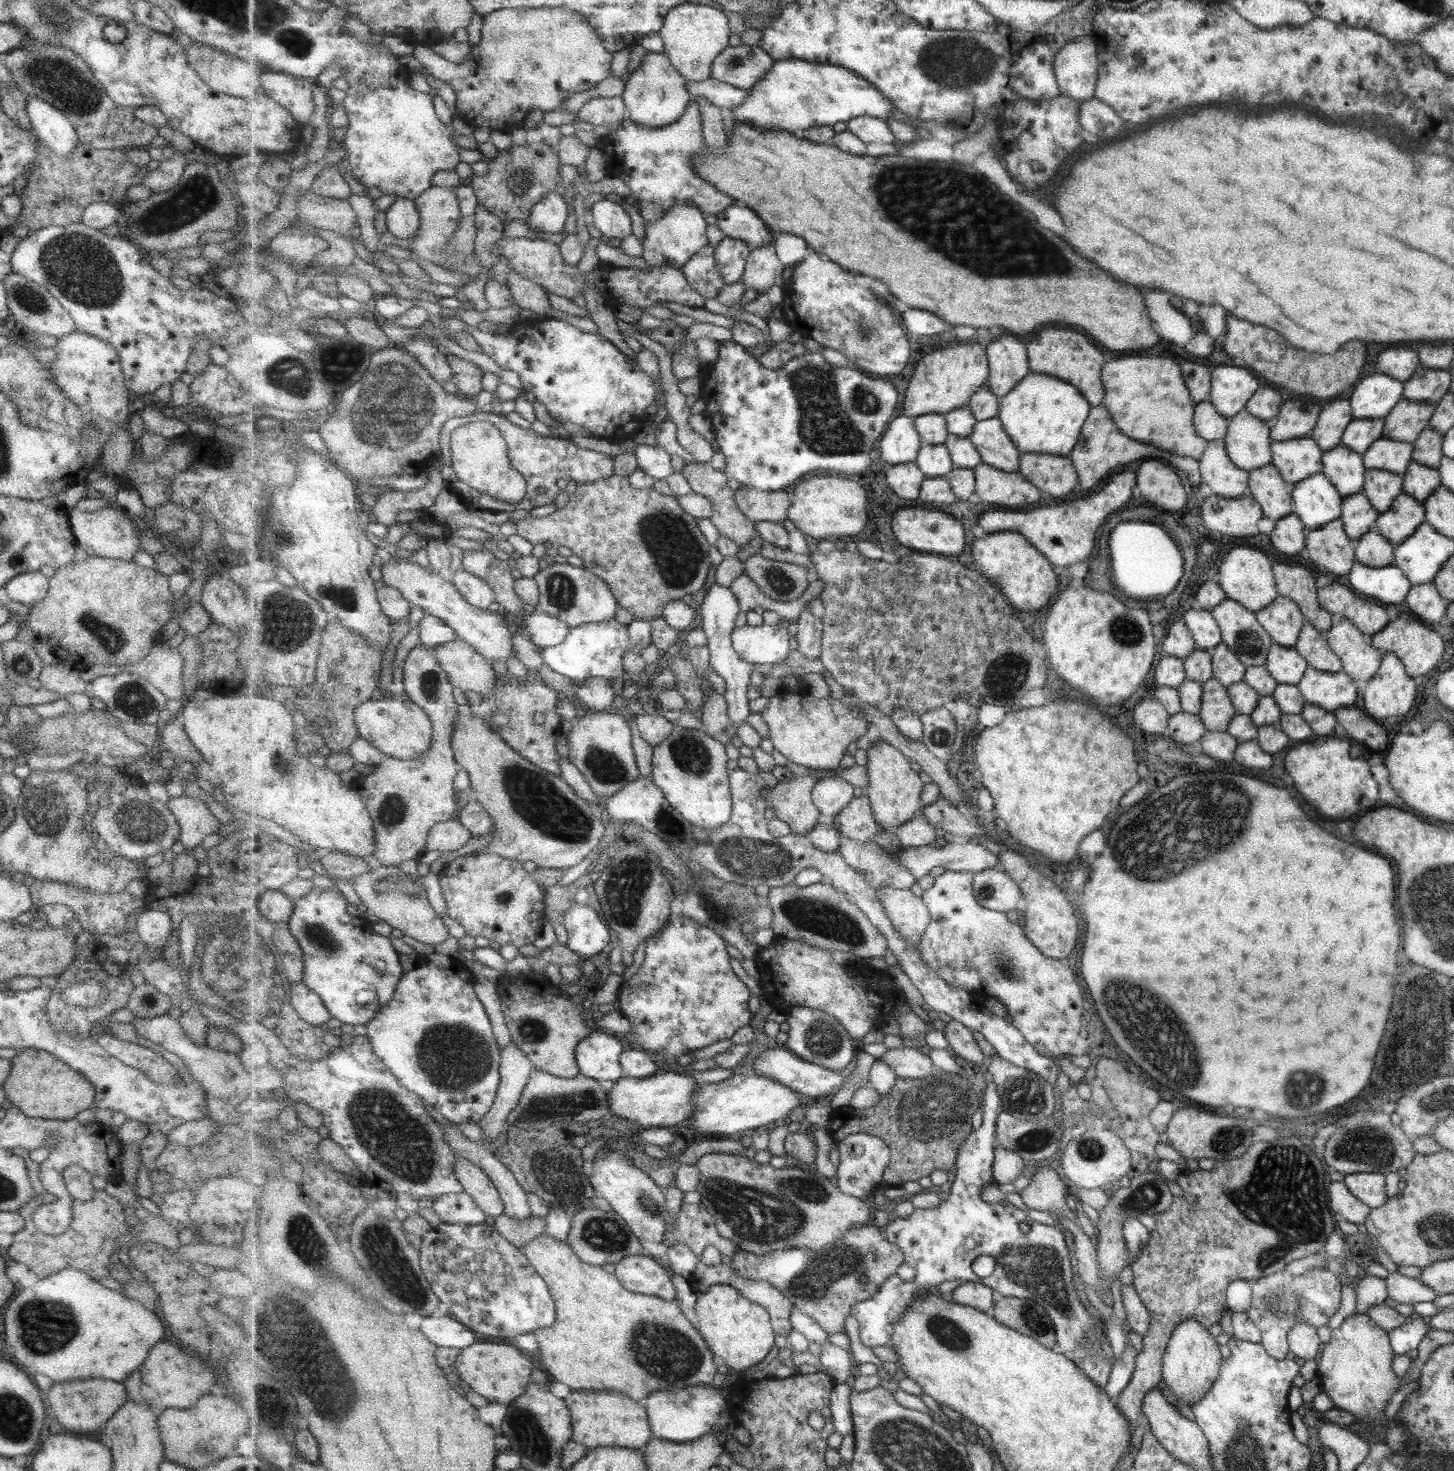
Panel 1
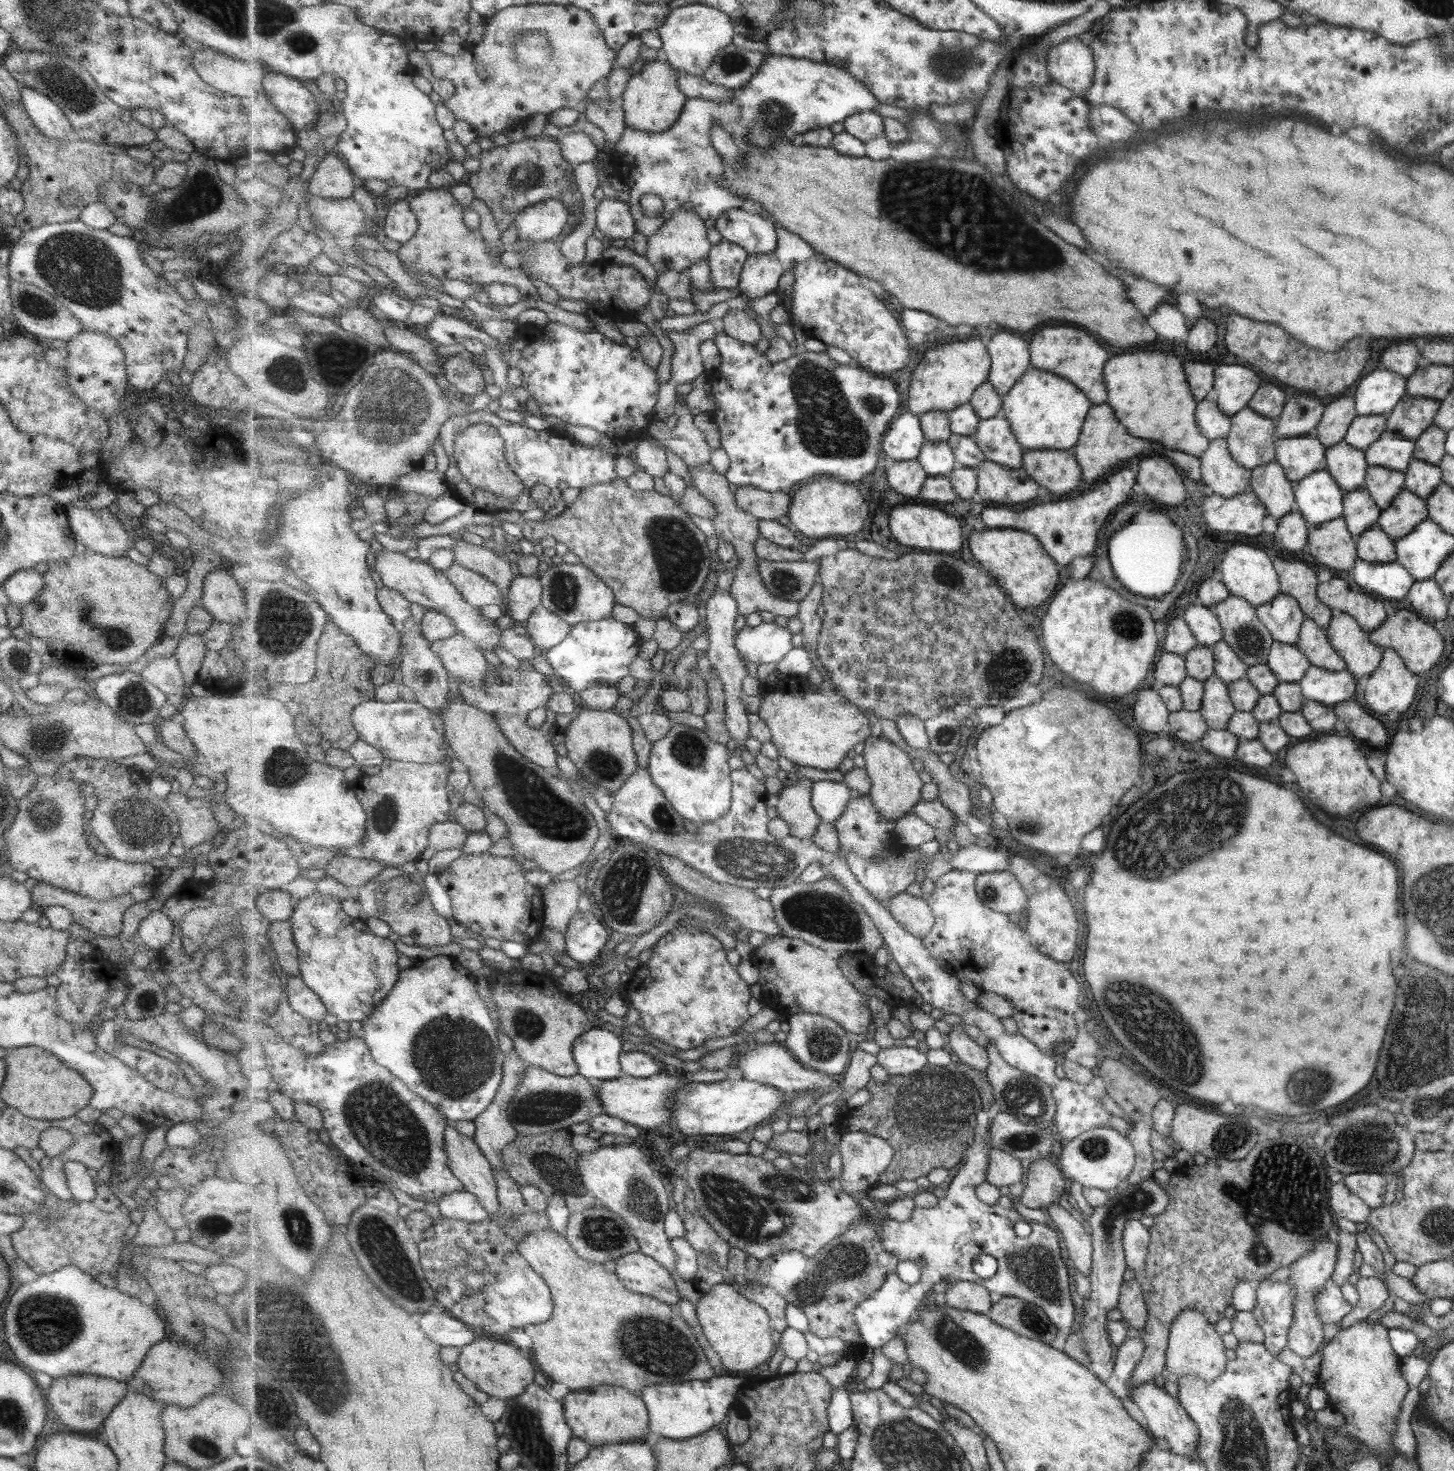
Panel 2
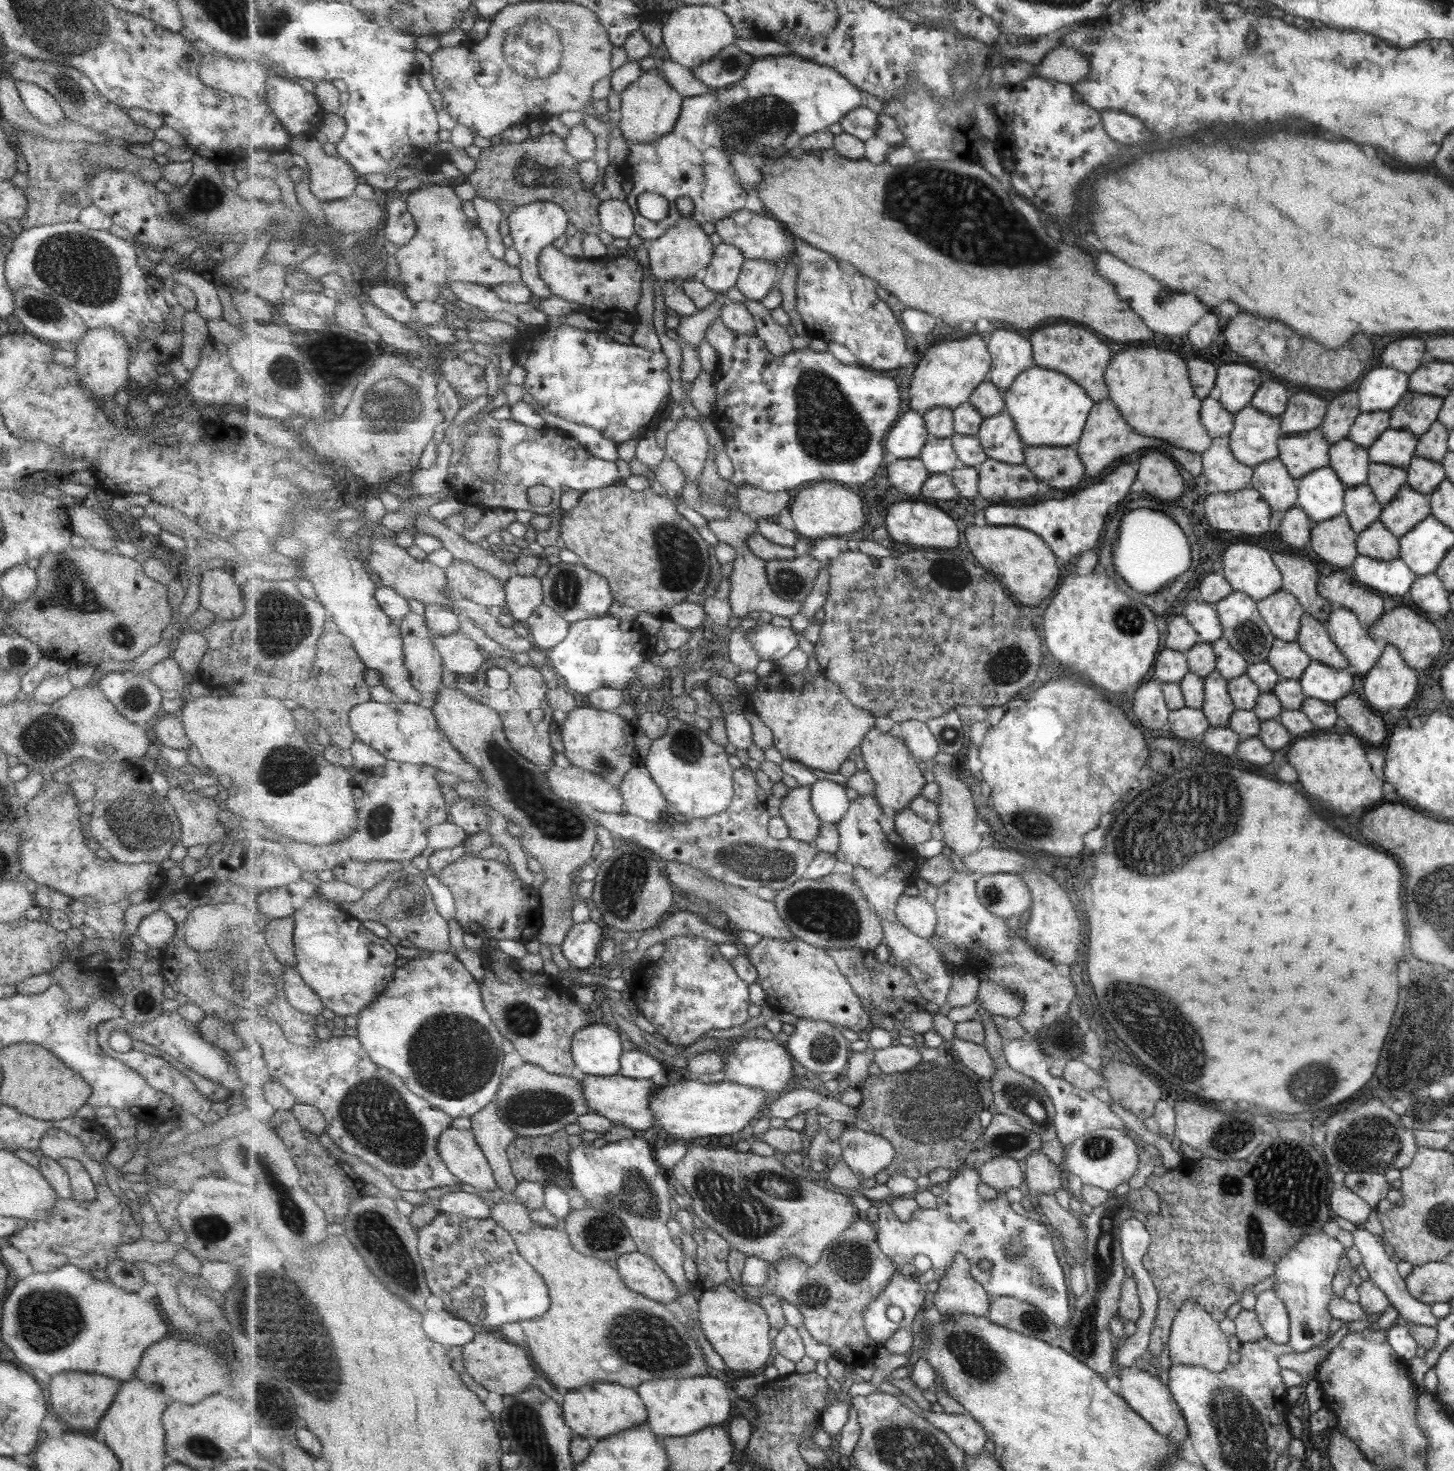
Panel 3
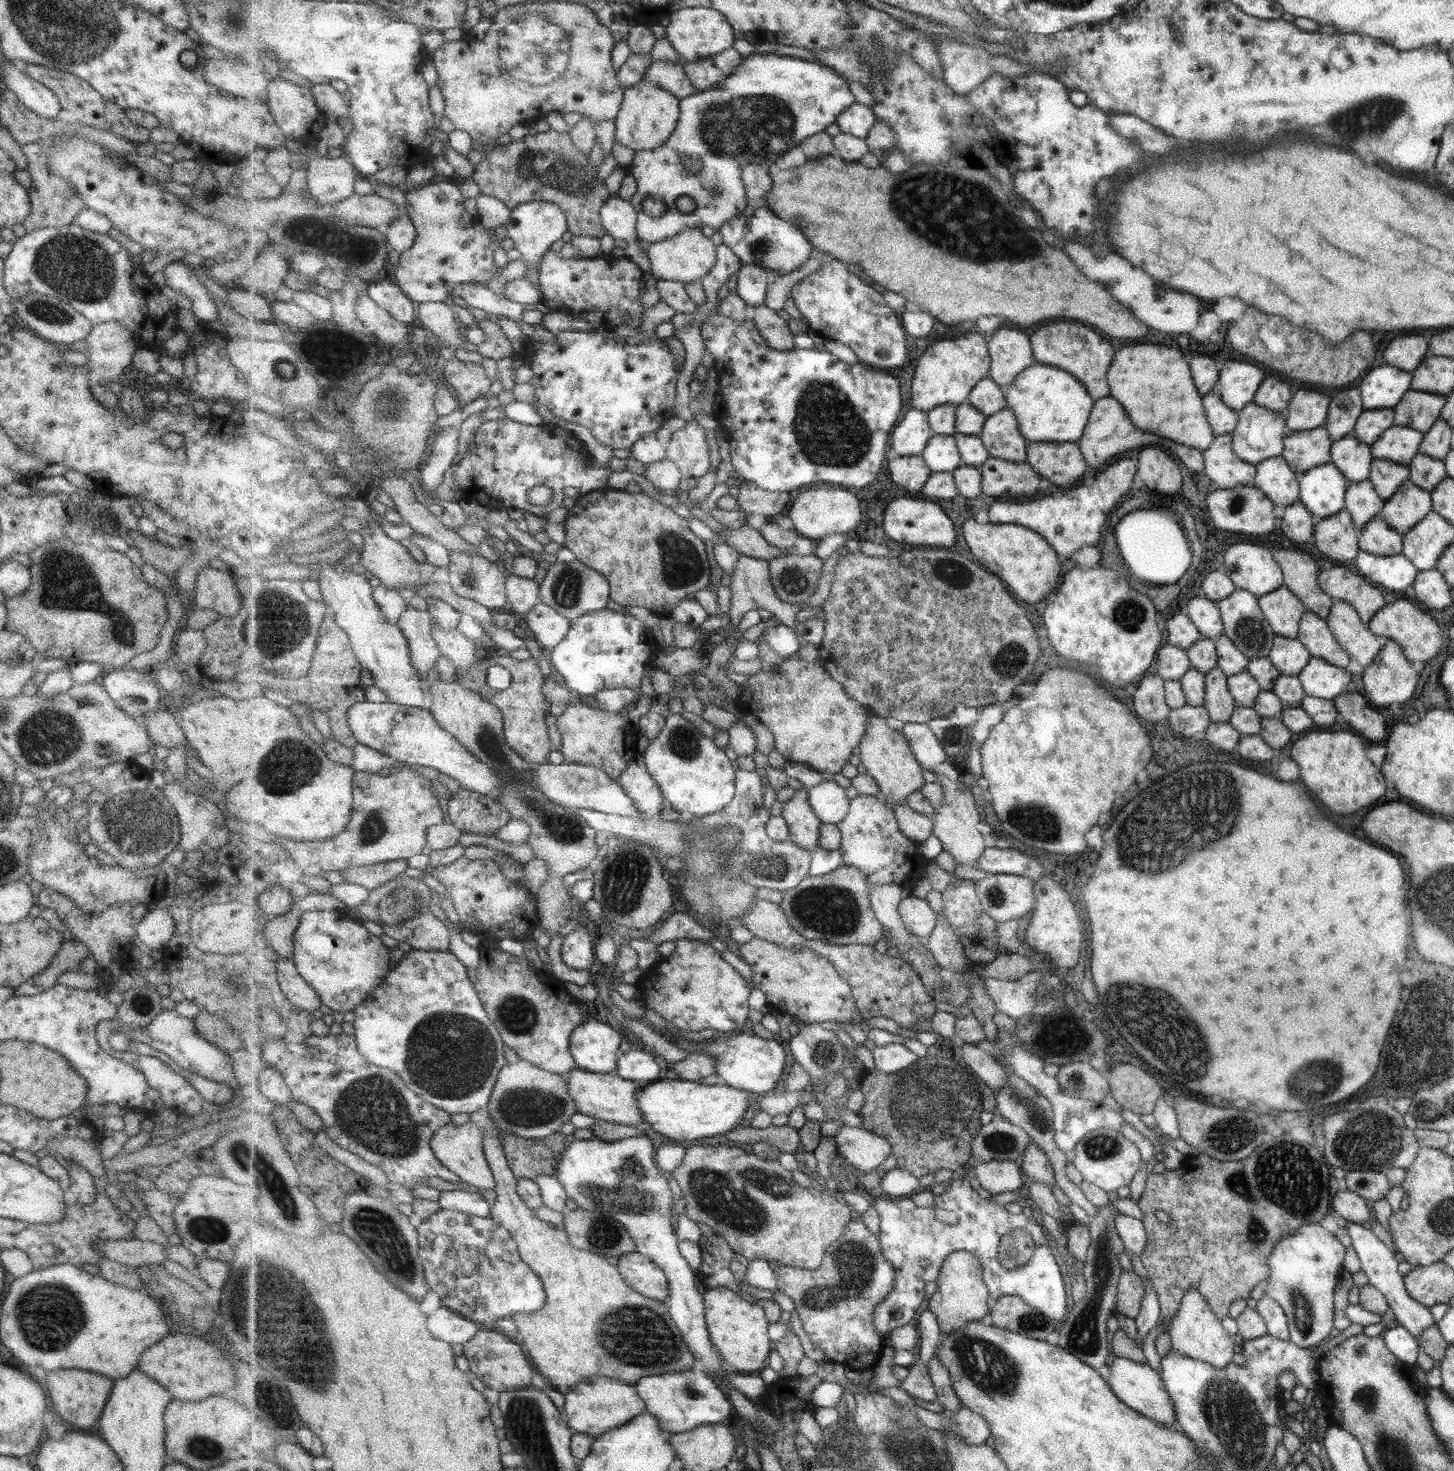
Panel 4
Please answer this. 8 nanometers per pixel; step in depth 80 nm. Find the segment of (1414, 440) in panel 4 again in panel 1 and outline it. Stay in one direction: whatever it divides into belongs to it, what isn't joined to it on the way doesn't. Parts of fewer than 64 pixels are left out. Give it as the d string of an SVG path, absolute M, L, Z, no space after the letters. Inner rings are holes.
M1381 436L1362 454L1362 461L1367 469L1387 471L1399 476L1409 468L1412 443L1399 442Z

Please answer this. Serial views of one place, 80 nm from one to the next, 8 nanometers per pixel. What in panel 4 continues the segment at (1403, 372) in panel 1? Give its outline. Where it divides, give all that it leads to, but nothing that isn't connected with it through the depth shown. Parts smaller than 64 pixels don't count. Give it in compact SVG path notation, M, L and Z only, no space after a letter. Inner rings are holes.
M1421 336L1395 338L1383 352L1385 365L1397 367L1398 370L1413 372L1419 367L1427 352L1427 342Z

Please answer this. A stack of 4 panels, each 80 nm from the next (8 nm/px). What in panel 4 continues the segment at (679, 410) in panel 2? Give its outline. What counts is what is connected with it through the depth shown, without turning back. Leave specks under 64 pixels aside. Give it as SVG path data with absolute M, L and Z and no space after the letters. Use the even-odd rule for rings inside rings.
M692 420L677 429L669 440L667 456L681 469L680 490L683 492L697 488L699 480L709 474L711 448L705 432L705 428Z

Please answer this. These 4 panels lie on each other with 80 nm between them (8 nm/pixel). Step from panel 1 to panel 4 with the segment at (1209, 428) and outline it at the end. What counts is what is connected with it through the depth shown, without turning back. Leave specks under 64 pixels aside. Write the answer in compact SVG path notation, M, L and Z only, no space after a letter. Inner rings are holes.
M1212 391L1202 397L1207 422L1215 437L1231 434L1238 421L1238 413L1223 404L1219 394Z

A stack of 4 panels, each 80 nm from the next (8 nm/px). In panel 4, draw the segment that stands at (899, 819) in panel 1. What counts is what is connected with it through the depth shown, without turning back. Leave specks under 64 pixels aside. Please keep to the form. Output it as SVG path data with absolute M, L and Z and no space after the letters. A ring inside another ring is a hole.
M869 712L867 732L860 745L859 757L867 768L868 774L877 780L880 796L884 800L889 799L893 807L906 803L910 794L919 792L926 786L925 778L923 778L924 766L915 757L903 732L897 732L895 728L887 724L884 717L879 717L873 712Z

